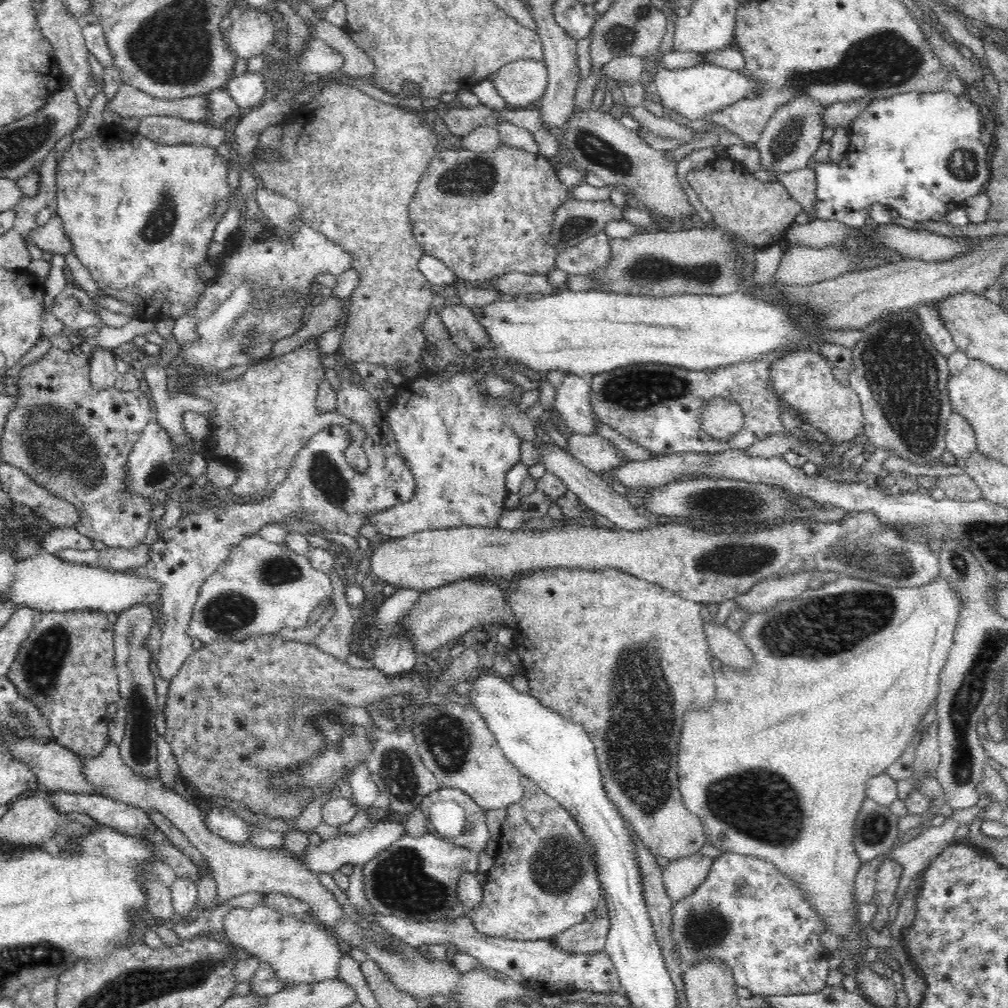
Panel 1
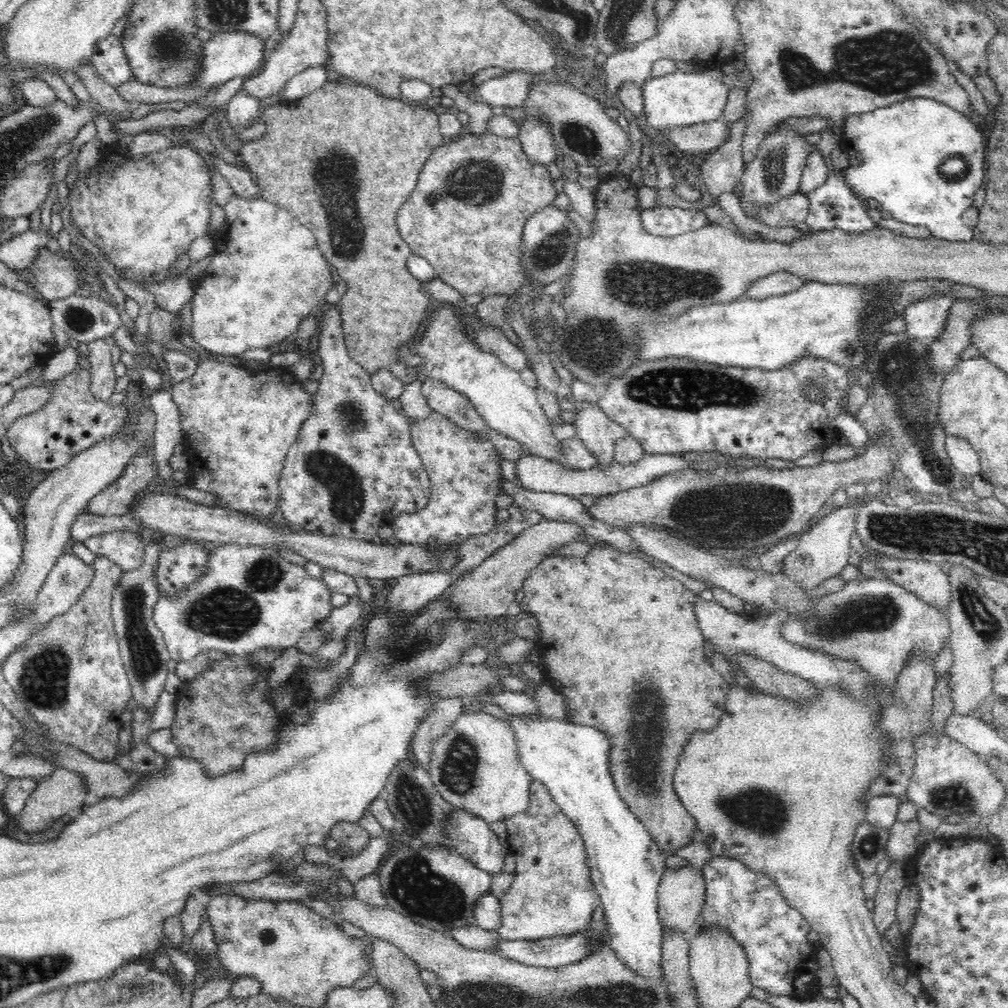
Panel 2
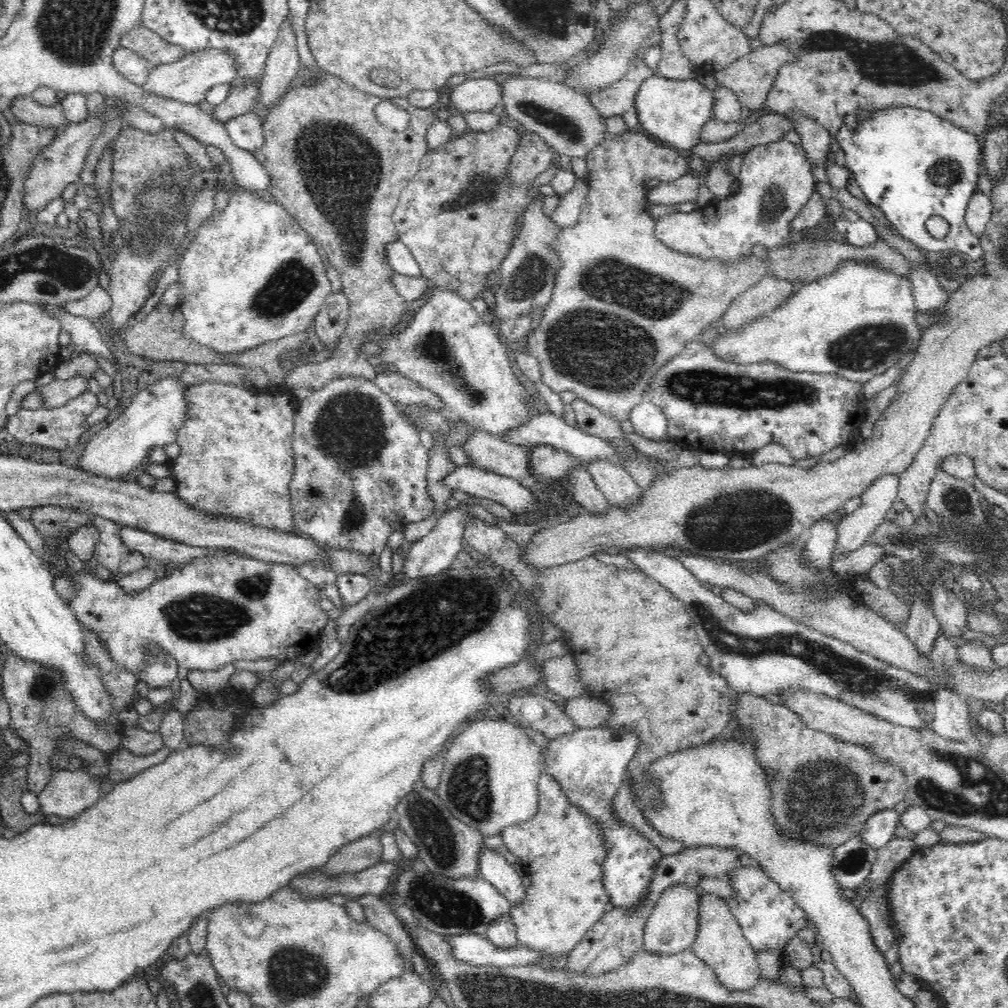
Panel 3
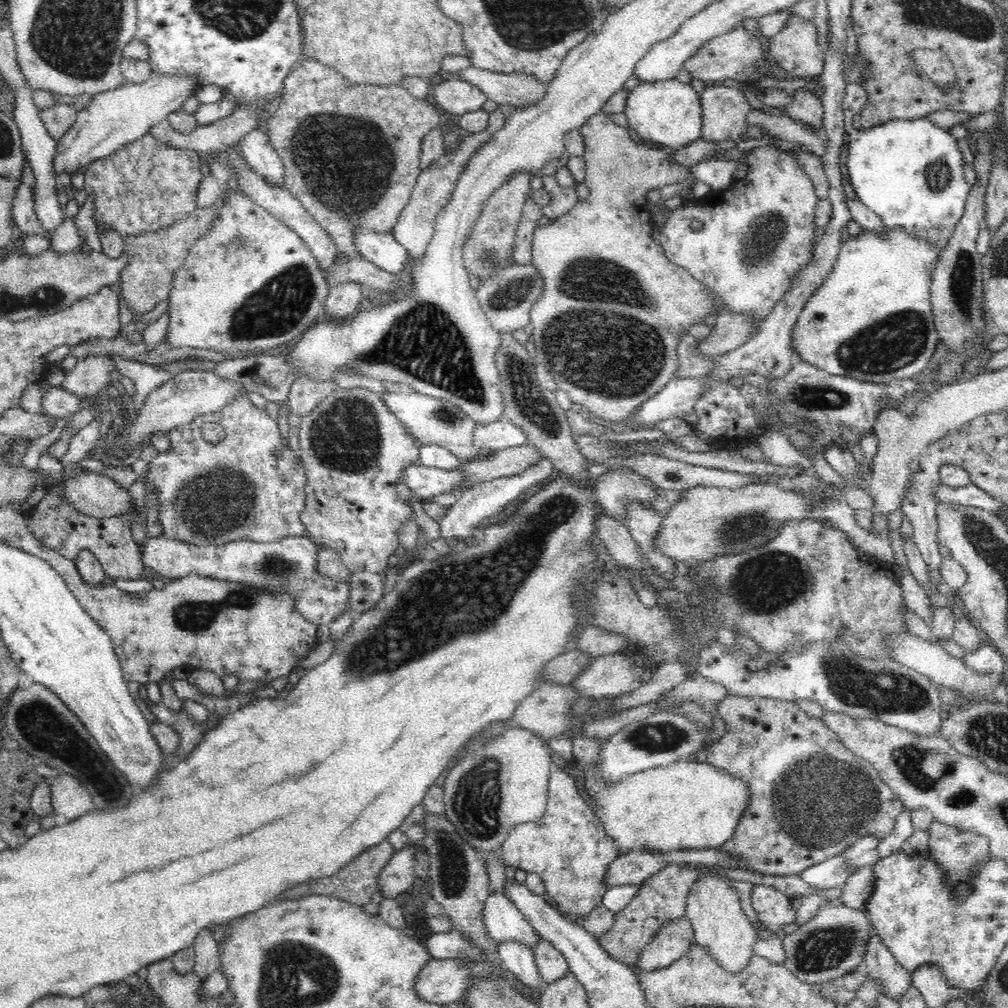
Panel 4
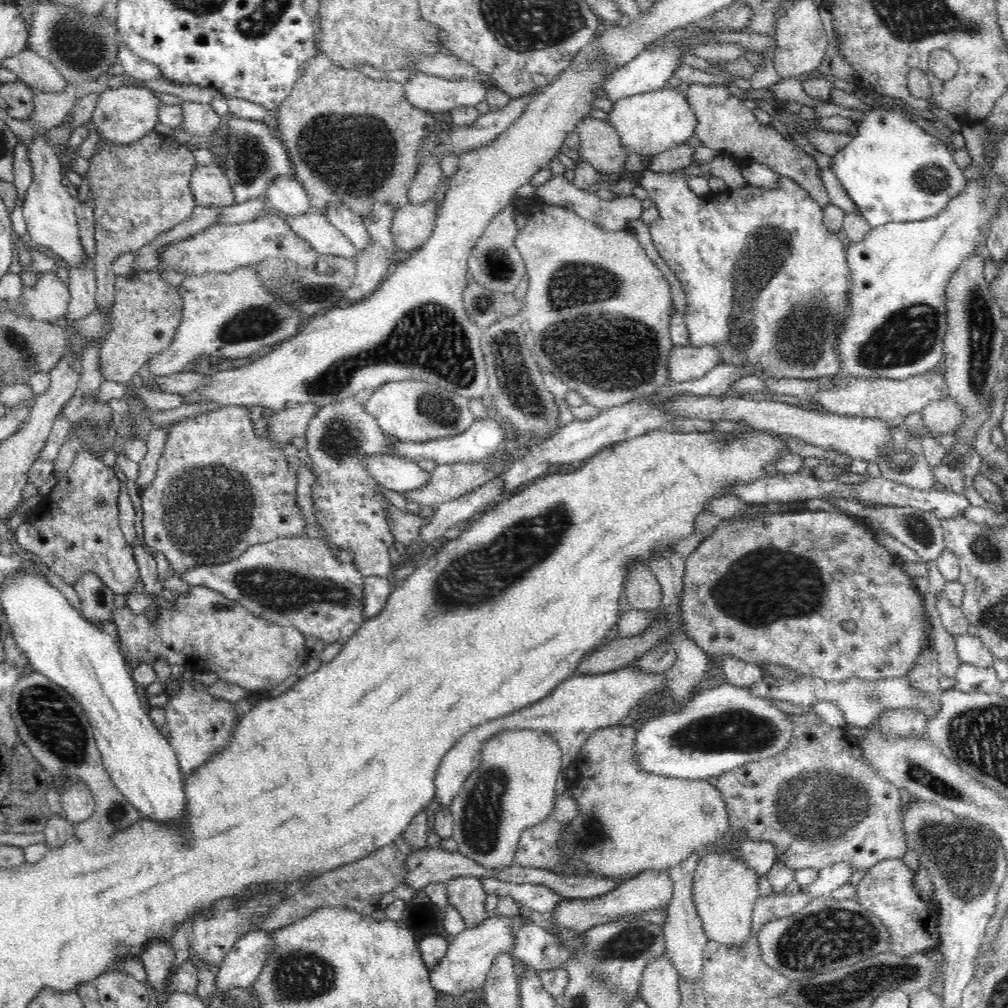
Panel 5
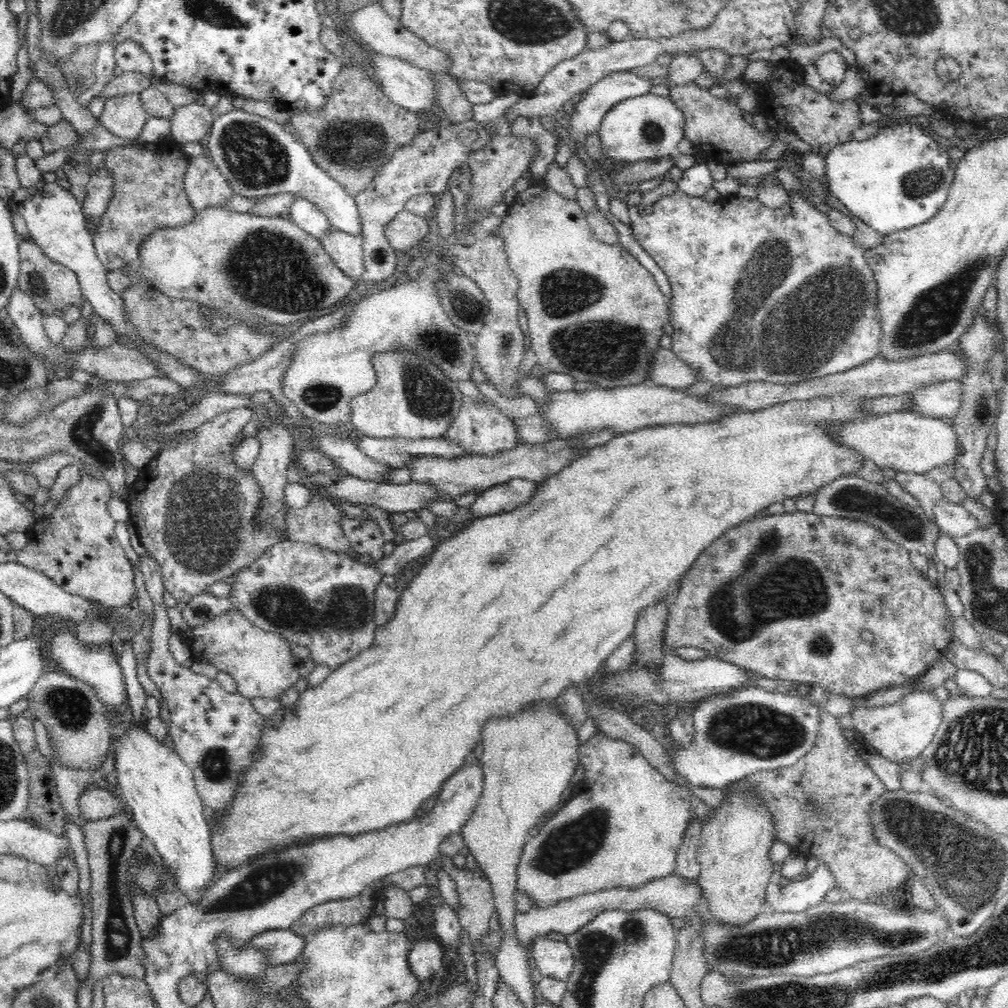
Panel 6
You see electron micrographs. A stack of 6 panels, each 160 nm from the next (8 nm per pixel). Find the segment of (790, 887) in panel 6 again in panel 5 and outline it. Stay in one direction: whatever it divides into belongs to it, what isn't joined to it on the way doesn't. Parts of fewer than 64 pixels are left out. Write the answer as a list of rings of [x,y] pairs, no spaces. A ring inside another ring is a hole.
[[[840,862],[840,864],[832,864],[817,871],[817,879],[801,889],[814,899],[830,896],[838,886],[848,883],[848,879],[856,870],[853,870],[851,864]]]

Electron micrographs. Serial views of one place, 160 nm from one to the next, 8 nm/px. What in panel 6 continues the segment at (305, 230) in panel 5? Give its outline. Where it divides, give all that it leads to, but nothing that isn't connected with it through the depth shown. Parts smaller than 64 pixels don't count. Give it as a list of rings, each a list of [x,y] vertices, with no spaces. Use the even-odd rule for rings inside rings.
[[[338,229],[326,232],[324,238],[320,238],[324,250],[331,256],[338,268],[342,269],[344,275],[360,279],[364,275],[364,235],[353,235]]]

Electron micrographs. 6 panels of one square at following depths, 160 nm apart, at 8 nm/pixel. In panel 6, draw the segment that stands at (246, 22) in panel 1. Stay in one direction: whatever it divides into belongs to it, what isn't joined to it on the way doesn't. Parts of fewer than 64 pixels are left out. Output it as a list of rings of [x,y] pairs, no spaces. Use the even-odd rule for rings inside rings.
[[[138,92],[107,98],[99,116],[106,130],[125,140],[138,139],[149,117]]]

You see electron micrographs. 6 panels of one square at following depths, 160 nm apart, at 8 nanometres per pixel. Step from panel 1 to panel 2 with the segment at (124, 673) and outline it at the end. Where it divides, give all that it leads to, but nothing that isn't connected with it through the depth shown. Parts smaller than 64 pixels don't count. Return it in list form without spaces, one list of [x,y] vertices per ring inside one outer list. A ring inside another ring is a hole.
[[[162,534],[161,540],[146,542],[143,563],[134,570],[124,571],[117,585],[113,588],[111,615],[115,624],[115,632],[119,642],[119,652],[132,688],[132,699],[148,713],[156,708],[160,694],[164,692],[168,663],[171,661],[165,638],[154,623],[154,605],[159,599],[161,590],[156,583],[156,564],[160,556],[160,548],[164,545],[179,544],[182,540],[177,536]]]

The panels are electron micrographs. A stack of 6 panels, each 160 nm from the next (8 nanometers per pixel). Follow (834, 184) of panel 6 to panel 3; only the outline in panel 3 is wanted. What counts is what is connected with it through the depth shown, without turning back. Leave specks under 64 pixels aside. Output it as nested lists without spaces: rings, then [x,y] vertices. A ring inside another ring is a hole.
[[[898,106],[871,111],[866,120],[859,120],[855,113],[847,114],[835,142],[836,147],[845,153],[847,169],[852,172],[868,201],[884,211],[888,226],[926,252],[955,249],[968,254],[969,260],[983,258],[980,239],[972,234],[965,222],[970,198],[978,189],[978,179],[983,173],[980,166],[983,153],[976,134],[958,128],[929,110]],[[932,216],[940,216],[949,223],[945,238],[936,239],[928,233],[926,221]]]

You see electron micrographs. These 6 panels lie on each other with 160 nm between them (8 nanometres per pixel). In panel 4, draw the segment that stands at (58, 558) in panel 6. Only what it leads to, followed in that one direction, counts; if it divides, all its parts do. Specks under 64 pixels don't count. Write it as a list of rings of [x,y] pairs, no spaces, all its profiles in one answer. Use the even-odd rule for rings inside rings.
[[[70,462],[62,470],[58,482],[50,485],[49,493],[46,493],[40,502],[28,511],[27,525],[30,532],[44,546],[69,558],[72,562],[82,554],[82,550],[89,550],[101,562],[103,571],[110,576],[111,580],[138,580],[142,576],[144,563],[139,546],[134,542],[130,519],[128,515],[114,515],[108,518],[94,518],[76,509],[66,499],[66,482],[68,478],[78,478],[84,469],[78,462]]]

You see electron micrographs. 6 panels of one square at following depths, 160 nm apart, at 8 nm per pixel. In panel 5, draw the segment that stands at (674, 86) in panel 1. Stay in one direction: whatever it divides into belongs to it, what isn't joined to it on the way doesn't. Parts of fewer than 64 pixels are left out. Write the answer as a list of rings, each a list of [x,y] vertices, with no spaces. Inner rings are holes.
[[[664,87],[660,90],[620,98],[609,112],[608,123],[618,131],[620,143],[626,153],[635,152],[647,159],[687,143],[694,134],[697,118],[684,93]]]

